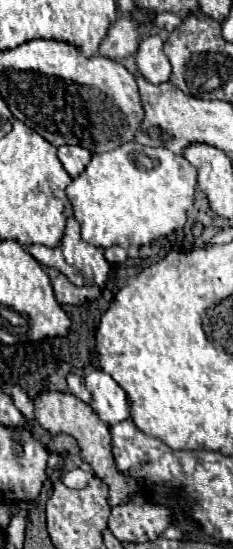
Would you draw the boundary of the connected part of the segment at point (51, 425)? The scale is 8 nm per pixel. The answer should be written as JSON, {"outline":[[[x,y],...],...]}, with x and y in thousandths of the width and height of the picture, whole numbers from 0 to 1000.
{"outline":[[[172,714],[146,729],[146,758],[155,765],[172,769],[180,780],[197,780],[206,787],[223,791],[300,791],[335,812],[343,812],[343,827],[361,834],[361,842],[378,842],[403,856],[403,863],[446,878],[464,882],[464,918],[472,925],[506,922],[506,918],[541,918],[549,907],[601,893],[601,885],[584,882],[584,874],[567,871],[541,871],[524,867],[498,849],[489,849],[489,834],[481,834],[481,823],[472,823],[472,783],[464,776],[386,747],[386,740],[352,729],[335,729],[326,721],[292,718],[292,714]]]}

